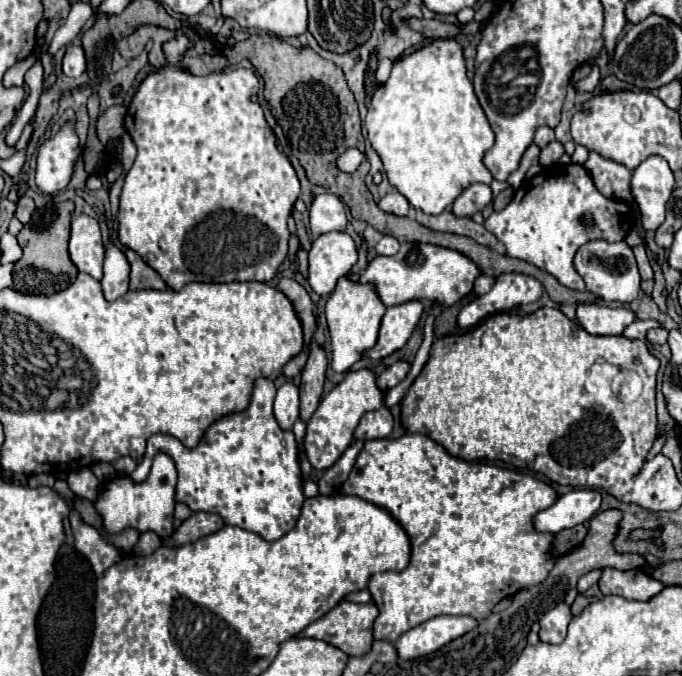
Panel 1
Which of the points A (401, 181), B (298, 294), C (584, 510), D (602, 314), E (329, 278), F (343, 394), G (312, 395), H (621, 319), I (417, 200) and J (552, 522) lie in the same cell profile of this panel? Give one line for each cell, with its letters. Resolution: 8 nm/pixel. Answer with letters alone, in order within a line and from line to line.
A I
B
C J
D H
E
F
G

